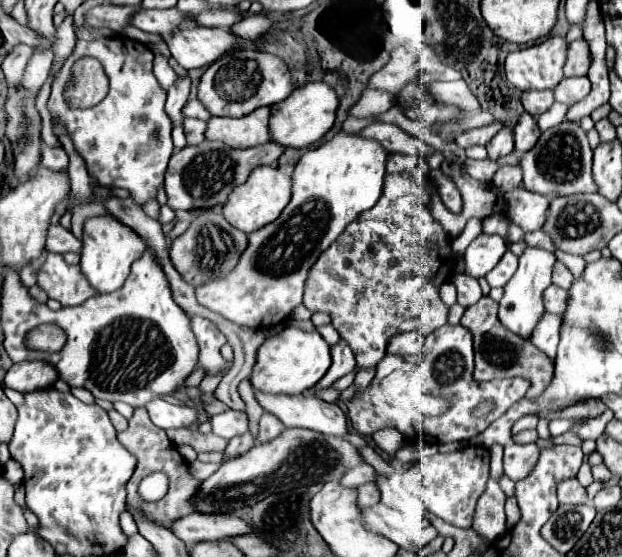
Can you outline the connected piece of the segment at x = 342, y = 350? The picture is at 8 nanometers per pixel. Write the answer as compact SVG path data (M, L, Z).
M339 342L337 346L333 346L333 348L331 348L331 358L333 358L331 368L329 368L327 374L311 388L311 394L319 392L319 390L331 388L333 382L337 382L339 378L343 378L345 374L349 374L349 372L355 370L355 356L353 356L351 348L347 346L347 342Z

